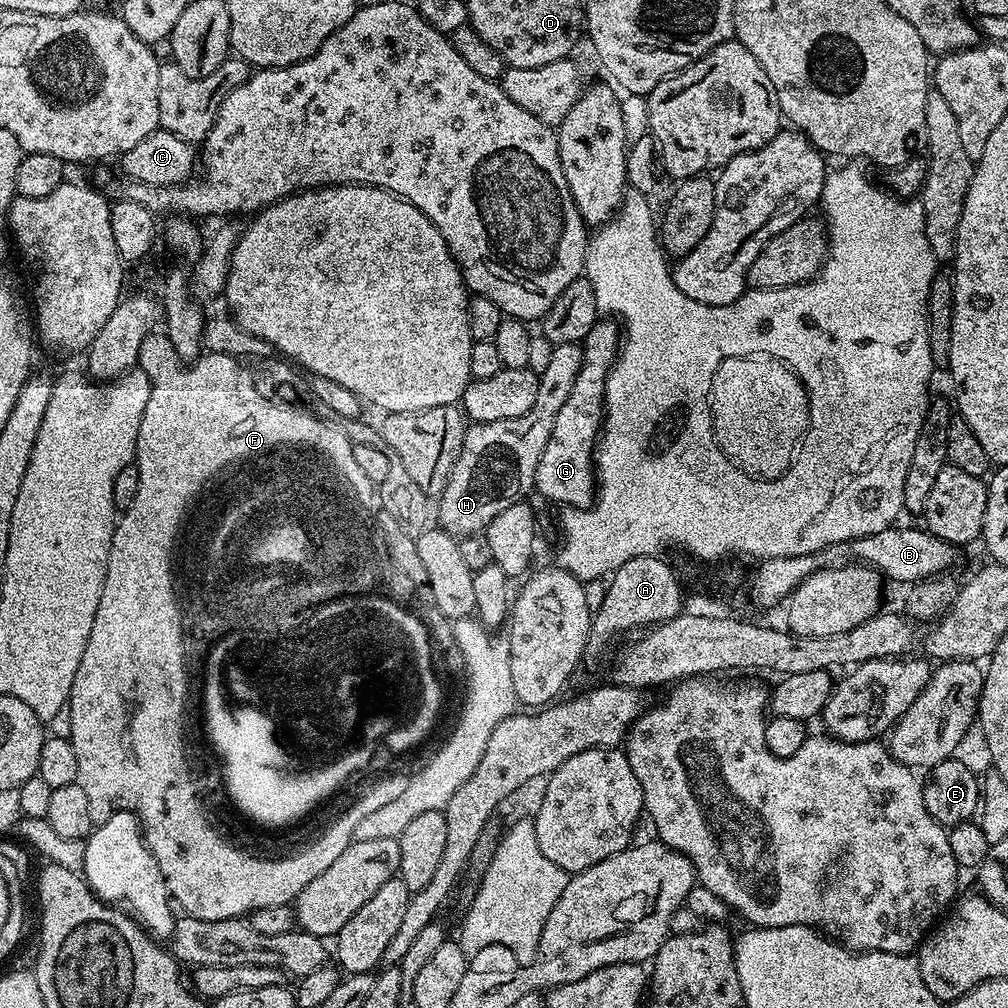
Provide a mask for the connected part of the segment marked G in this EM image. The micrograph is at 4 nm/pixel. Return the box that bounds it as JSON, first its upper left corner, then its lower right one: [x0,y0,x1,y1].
[535,319,622,508]

